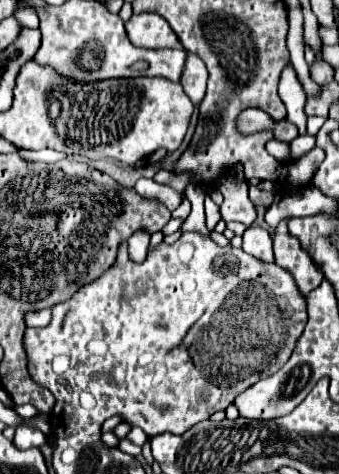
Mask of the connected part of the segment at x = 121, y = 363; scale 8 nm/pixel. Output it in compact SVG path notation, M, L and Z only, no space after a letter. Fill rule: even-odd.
M183 233L181 239L173 245L161 243L157 249L149 249L147 259L139 265L139 263L133 263L127 257L127 243L123 243L119 247L117 263L103 277L85 285L79 293L73 295L73 299L55 305L53 307L53 319L47 327L43 327L43 329L31 329L29 327L27 329L25 349L27 349L27 357L29 357L28 371L34 382L41 387L45 387L45 389L49 389L57 399L55 409L49 413L51 423L103 423L107 417L123 415L125 421L129 421L135 427L141 427L147 435L159 435L159 433L165 433L165 431L185 433L195 423L199 423L203 419L209 419L215 411L227 409L235 401L235 397L239 393L243 393L247 387L255 385L263 377L269 377L269 375L277 373L287 363L287 359L291 357L291 351L293 351L299 335L303 333L305 321L307 321L305 297L299 293L299 289L297 289L293 277L289 275L289 271L283 271L281 267L271 267L267 263L261 263L255 257L243 253L241 249L235 249L231 245L229 247L219 247L213 239L203 237L199 233ZM251 283L257 283L257 287L265 287L265 291L269 291L269 295L273 295L273 303L277 303L277 309L281 311L281 323L279 323L279 311L269 309L267 307L267 295L257 295L257 291L251 291ZM153 327L163 327L163 329L173 327L171 331L177 331L177 335L173 335L173 333L167 333L167 335L163 333L161 335L159 333L157 339L153 341ZM63 355L69 357L67 363L63 363ZM83 393L91 393L95 397L95 407L89 407L89 405L81 403Z

